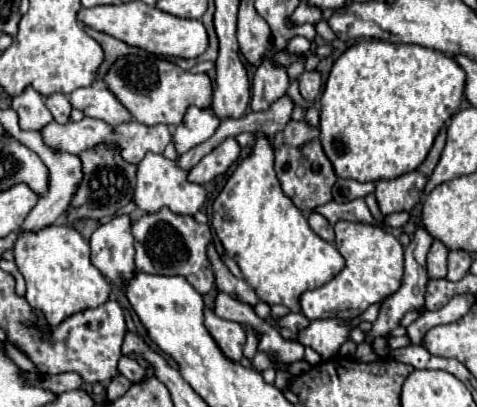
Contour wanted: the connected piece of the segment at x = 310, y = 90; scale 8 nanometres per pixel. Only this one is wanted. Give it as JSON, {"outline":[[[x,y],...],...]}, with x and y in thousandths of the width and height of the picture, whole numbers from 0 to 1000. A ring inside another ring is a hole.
{"outline":[[[635,177],[627,187],[627,221],[631,221],[631,236],[644,246],[644,251],[656,251],[673,221],[673,187],[669,177]]]}

